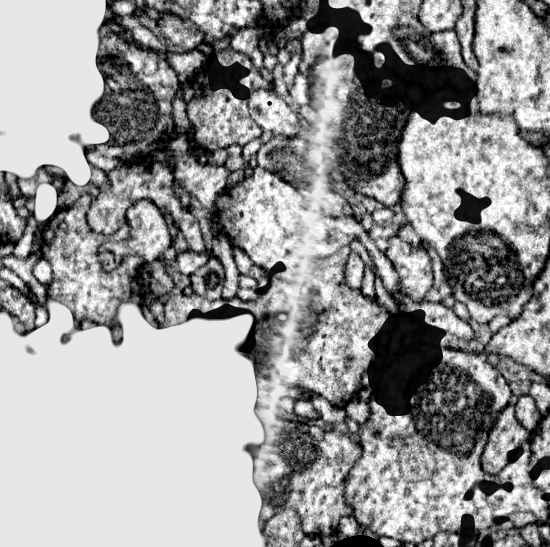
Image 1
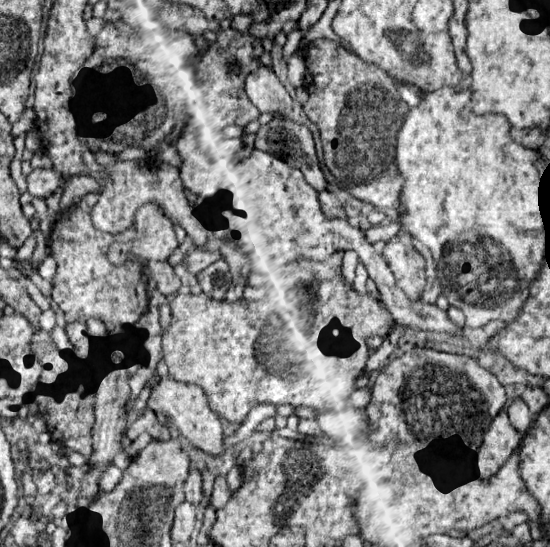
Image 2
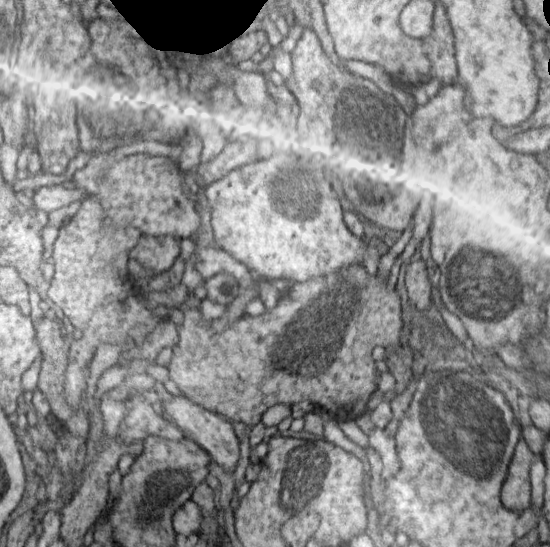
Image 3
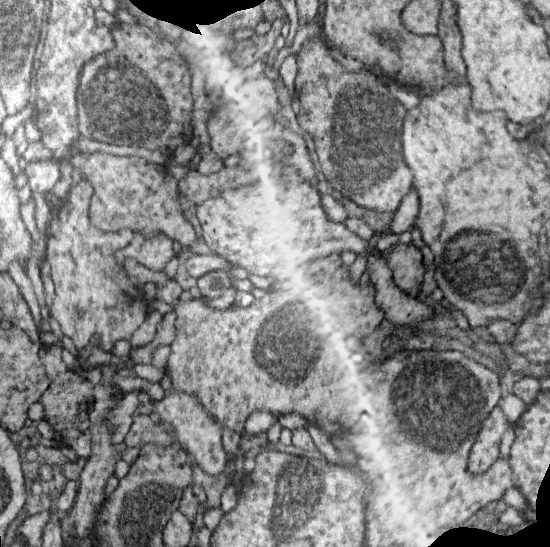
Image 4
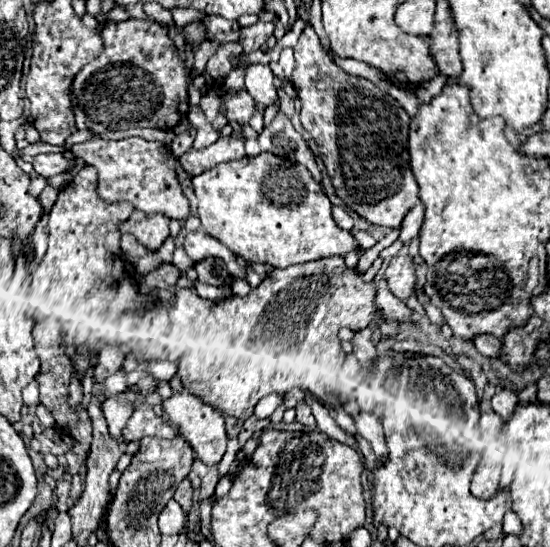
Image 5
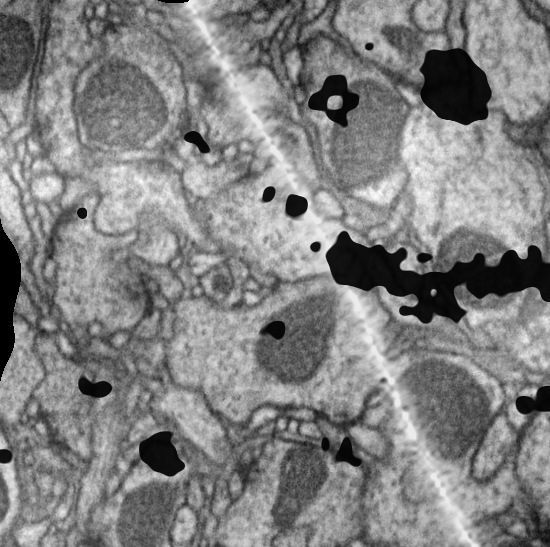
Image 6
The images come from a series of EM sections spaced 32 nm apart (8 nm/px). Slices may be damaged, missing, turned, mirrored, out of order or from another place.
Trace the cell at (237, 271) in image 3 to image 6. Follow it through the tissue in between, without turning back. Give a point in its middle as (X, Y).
(201, 262)

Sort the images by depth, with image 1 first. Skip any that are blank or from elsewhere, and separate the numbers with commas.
1, 2, 6, 4, 5, 3

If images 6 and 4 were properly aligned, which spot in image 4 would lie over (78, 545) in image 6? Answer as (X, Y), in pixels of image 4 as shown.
(79, 538)

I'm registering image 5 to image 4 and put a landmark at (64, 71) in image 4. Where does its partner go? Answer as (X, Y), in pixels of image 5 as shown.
(52, 83)

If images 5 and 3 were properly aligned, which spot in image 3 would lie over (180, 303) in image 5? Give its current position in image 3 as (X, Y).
(185, 319)

